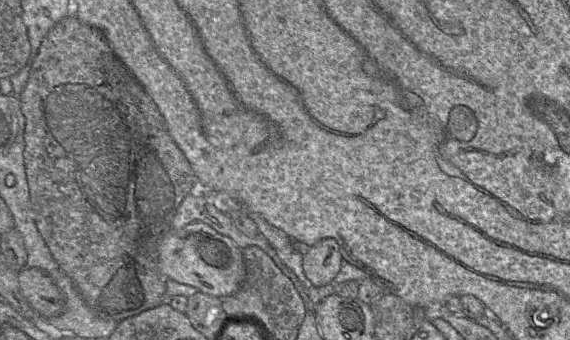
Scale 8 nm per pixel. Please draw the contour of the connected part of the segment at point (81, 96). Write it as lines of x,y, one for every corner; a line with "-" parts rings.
76,16
65,17
45,36
27,84
18,99
25,118
23,158
33,218
54,260
74,282
87,306
102,319
121,322
166,303
166,282
158,266
158,248
162,237
171,229
179,205
190,194
197,177
171,138
165,119
153,99
114,53
105,34
98,28
82,24

